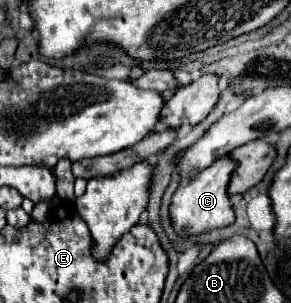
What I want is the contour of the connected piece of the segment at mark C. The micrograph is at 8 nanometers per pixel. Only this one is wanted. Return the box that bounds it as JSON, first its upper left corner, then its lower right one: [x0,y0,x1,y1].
[171,155,237,237]

